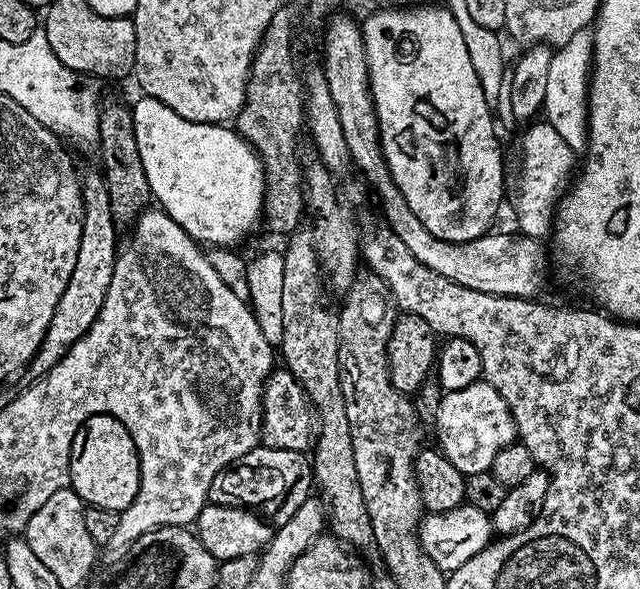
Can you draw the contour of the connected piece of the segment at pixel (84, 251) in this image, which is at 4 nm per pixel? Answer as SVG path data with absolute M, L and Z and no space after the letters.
M99 171L84 172L80 181L80 189L84 198L84 229L82 242L78 246L78 258L74 262L74 274L70 274L70 282L66 282L66 290L62 298L58 298L58 306L54 310L54 318L50 318L50 326L35 356L32 357L30 371L33 377L44 376L62 357L94 326L94 318L98 318L98 310L106 302L106 290L110 290L110 278L114 278L114 262L118 251L116 228L118 222L110 210L110 194L106 190L106 182Z

